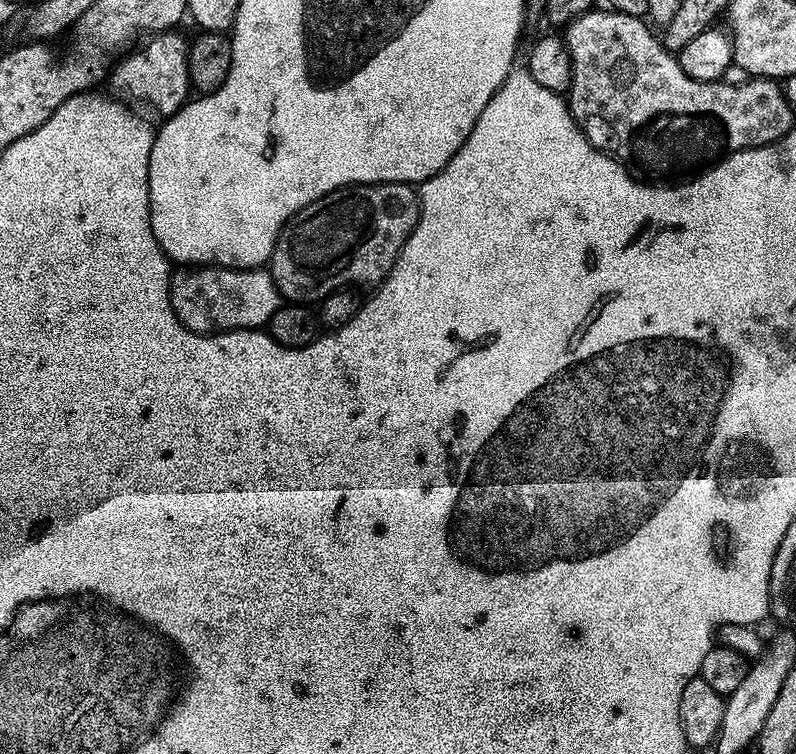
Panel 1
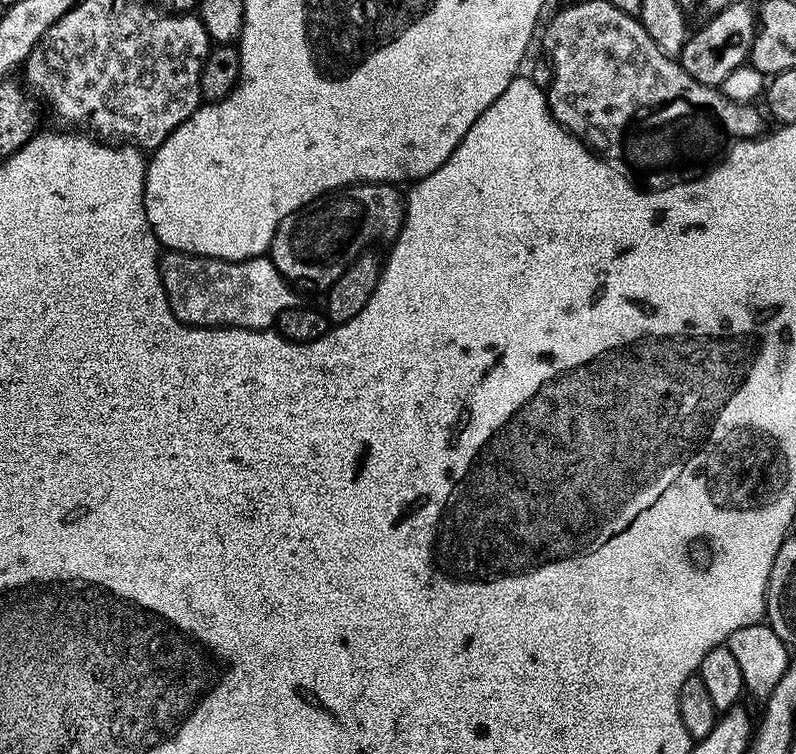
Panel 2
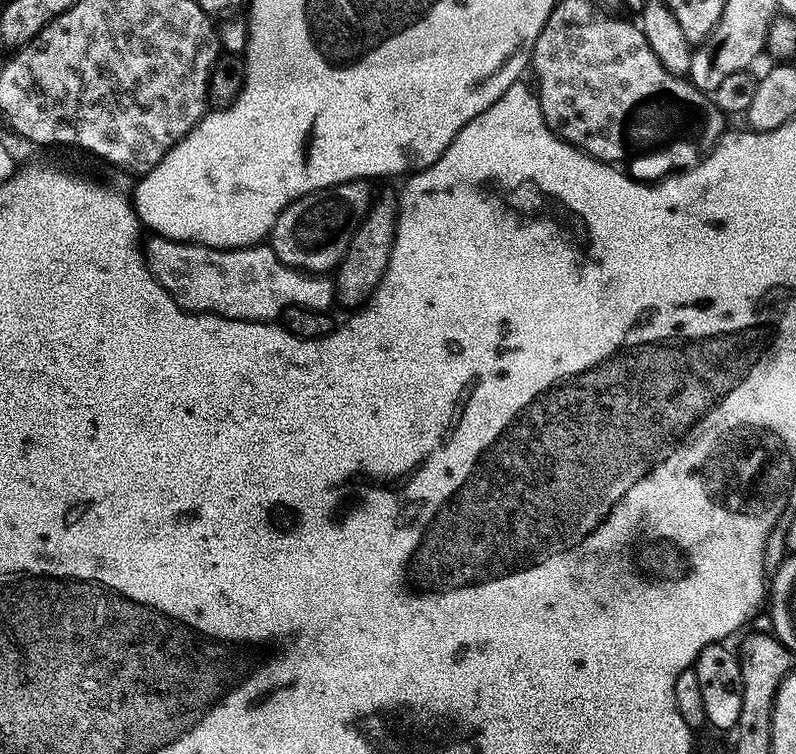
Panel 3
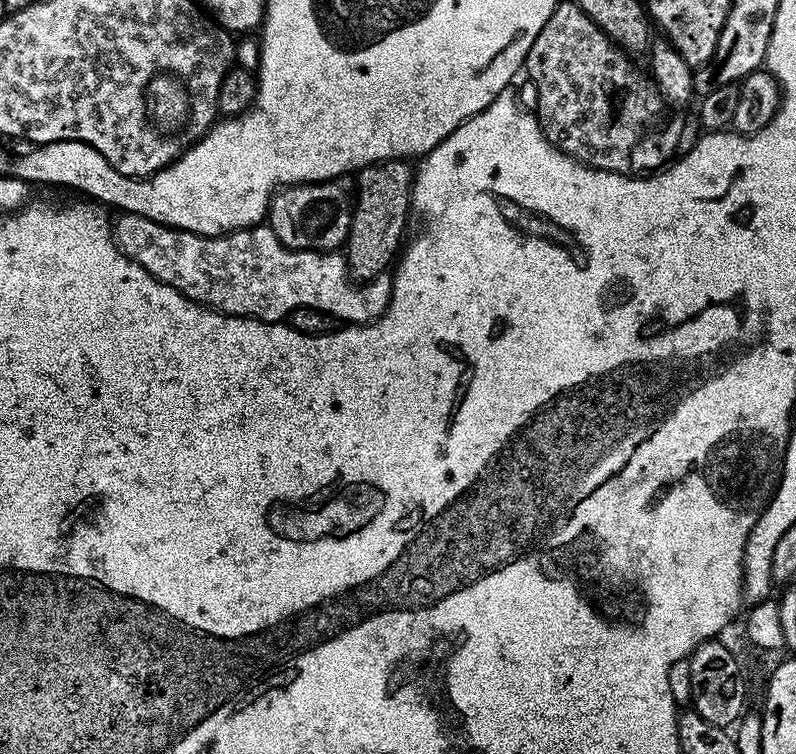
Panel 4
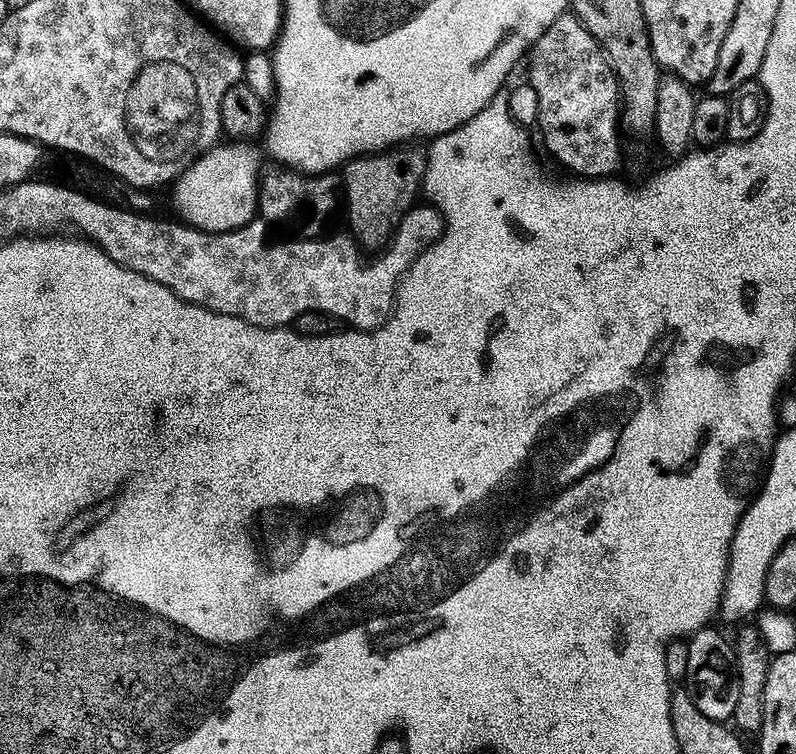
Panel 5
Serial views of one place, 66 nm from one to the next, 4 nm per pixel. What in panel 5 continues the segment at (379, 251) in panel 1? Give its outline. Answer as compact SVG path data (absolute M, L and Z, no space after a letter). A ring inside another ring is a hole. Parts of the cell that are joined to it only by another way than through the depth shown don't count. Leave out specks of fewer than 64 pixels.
M272 166L263 173L258 180L256 194L256 207L259 215L269 225L285 224L293 228L293 233L303 234L308 238L316 238L321 235L324 223L328 215L338 204L338 180L332 174L305 174L297 169L287 166Z

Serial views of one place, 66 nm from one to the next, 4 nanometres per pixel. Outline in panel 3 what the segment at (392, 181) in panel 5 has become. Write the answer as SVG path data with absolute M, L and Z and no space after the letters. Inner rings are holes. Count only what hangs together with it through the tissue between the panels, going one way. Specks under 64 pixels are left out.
M377 195L371 208L364 215L364 221L350 238L350 246L346 254L334 269L334 287L336 289L335 303L341 304L347 310L356 310L371 301L372 293L380 284L380 279L386 274L386 266L390 262L390 250L396 241L396 217L398 215L398 200L395 195Z

